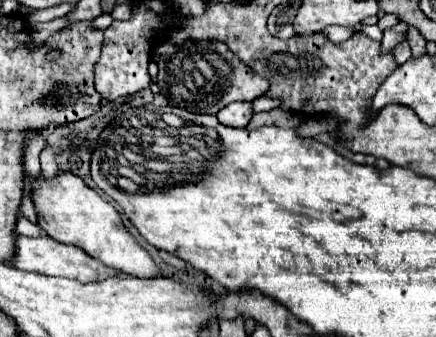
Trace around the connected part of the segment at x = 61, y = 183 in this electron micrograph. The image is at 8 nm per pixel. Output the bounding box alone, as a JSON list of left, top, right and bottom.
[32,172,160,278]

